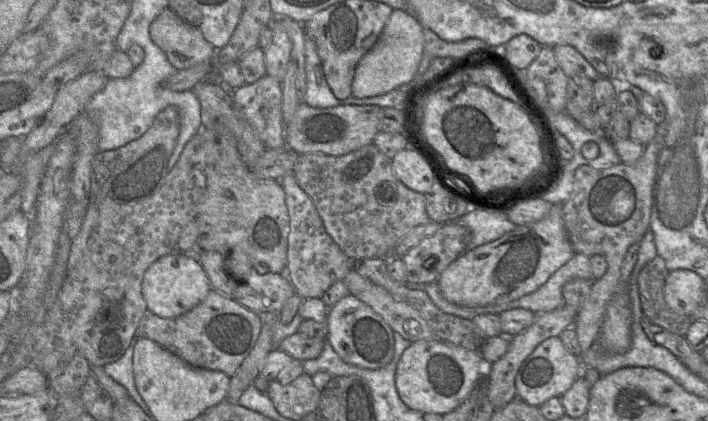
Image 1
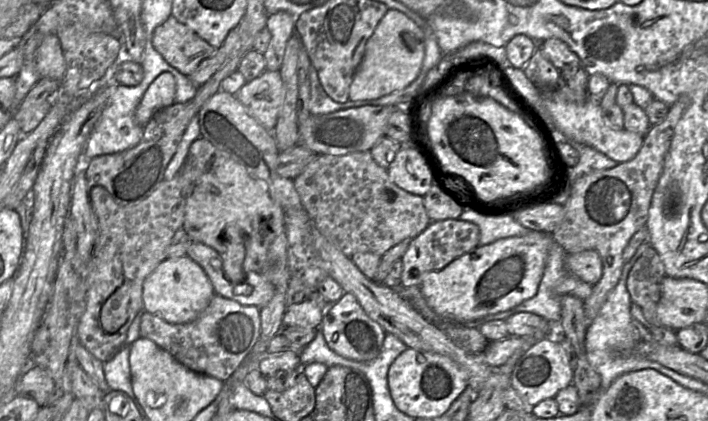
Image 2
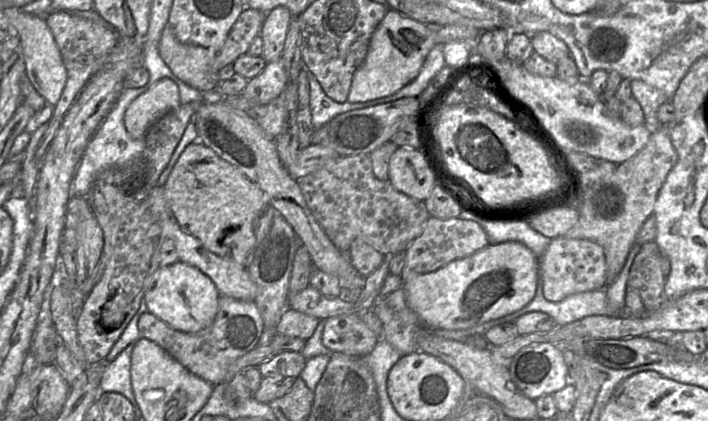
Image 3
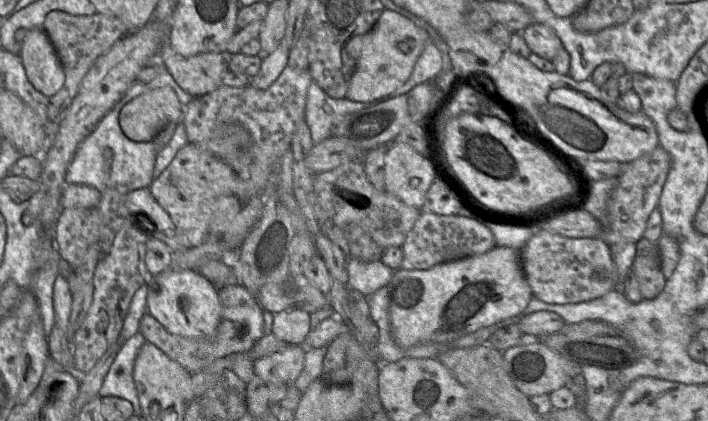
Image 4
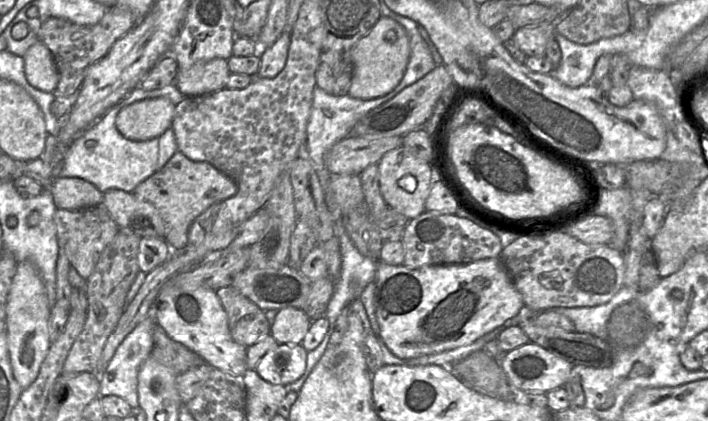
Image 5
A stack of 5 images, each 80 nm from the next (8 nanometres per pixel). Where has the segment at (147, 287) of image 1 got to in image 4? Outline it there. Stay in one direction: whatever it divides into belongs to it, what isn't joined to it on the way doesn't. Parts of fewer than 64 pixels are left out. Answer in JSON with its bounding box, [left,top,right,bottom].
[147,268,221,338]

